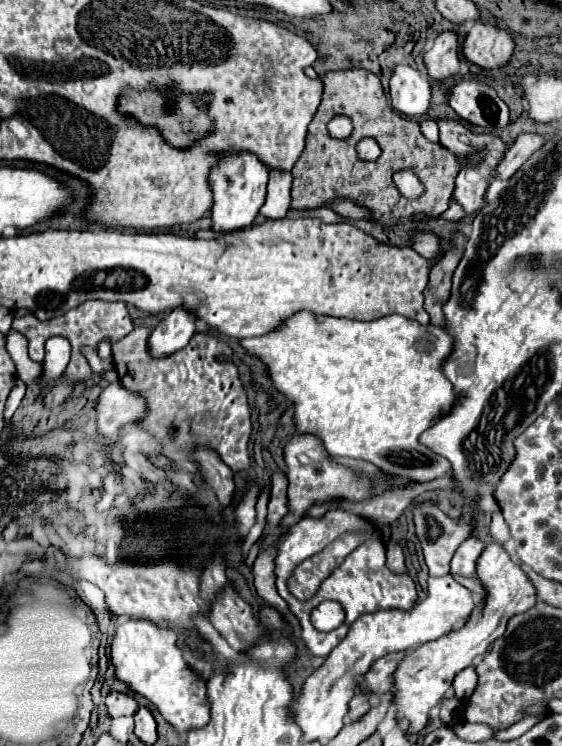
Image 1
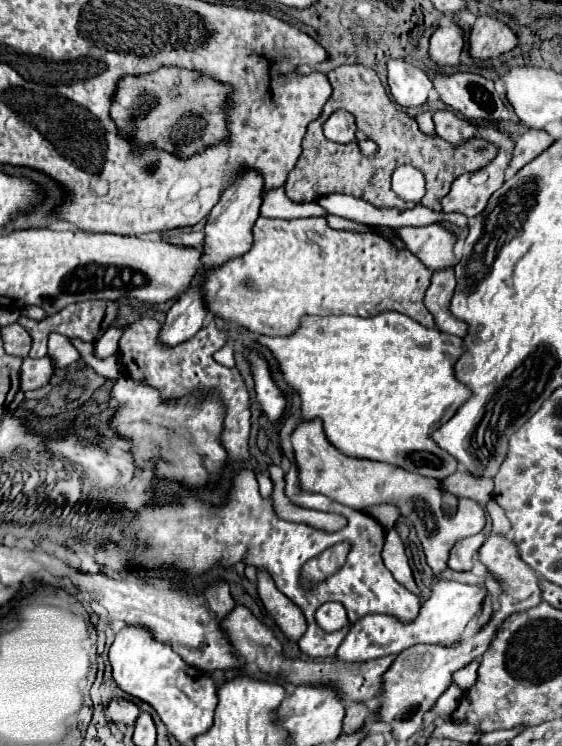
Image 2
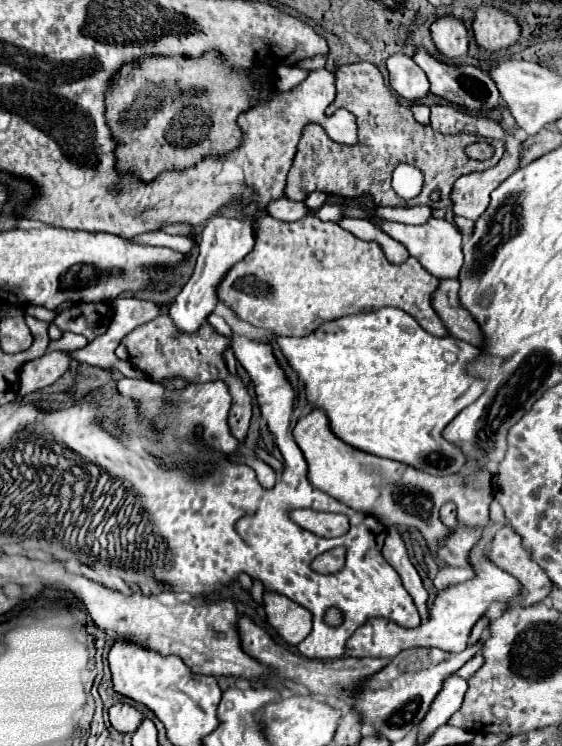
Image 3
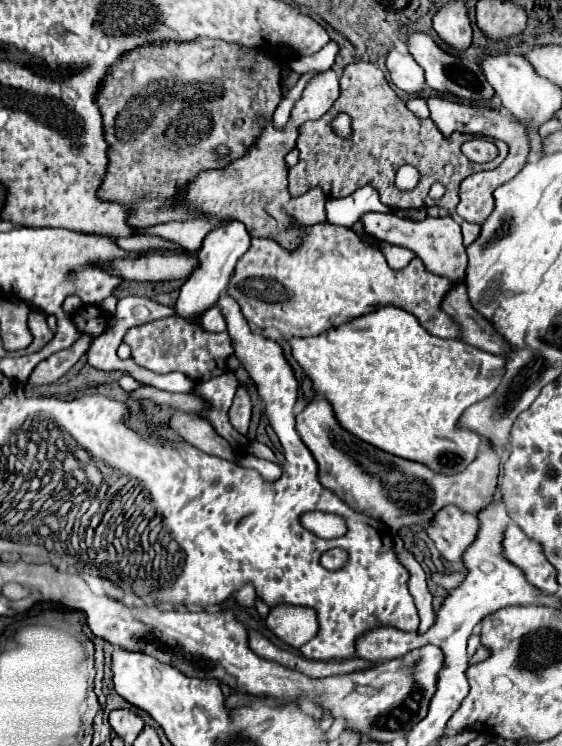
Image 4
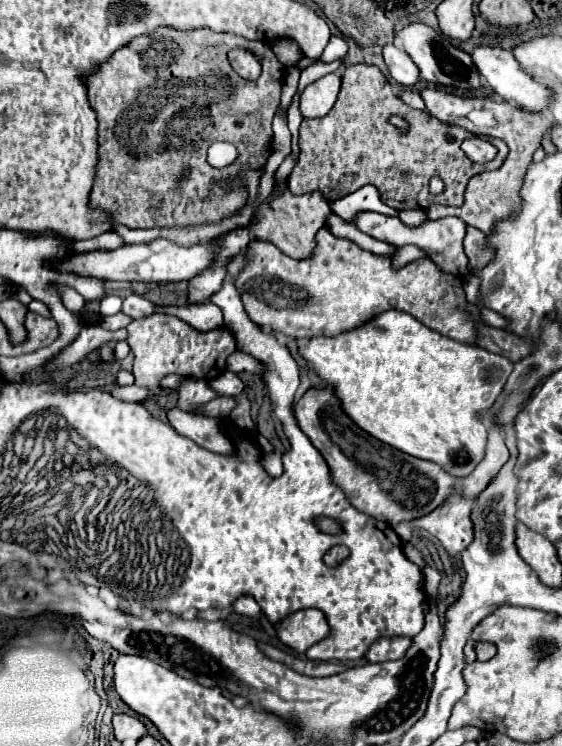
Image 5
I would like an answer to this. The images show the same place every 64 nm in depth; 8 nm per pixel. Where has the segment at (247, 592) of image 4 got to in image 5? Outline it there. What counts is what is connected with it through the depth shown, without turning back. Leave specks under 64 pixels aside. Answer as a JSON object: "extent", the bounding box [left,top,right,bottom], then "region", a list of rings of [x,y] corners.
{"extent":[233,596,261,620],"region":[[[241,596],[234,602],[233,610],[246,617],[250,617],[254,620],[260,619],[261,608],[252,596]]]}

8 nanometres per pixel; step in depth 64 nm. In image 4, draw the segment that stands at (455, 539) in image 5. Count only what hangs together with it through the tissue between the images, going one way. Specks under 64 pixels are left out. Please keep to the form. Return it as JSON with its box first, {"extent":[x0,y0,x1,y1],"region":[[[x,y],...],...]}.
{"extent":[426,504,478,562],"region":[[[448,504],[426,524],[426,532],[436,542],[442,558],[460,562],[464,550],[478,534],[478,520],[472,512],[464,512],[456,504]]]}

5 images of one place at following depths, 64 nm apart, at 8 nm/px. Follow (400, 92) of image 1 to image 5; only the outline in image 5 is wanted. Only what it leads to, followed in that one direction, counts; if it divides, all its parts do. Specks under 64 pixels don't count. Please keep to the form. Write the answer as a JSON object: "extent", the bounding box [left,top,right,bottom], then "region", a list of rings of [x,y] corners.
{"extent":[382,44,420,88],"region":[[[386,44],[382,54],[384,54],[384,62],[396,82],[410,88],[420,80],[420,72],[418,72],[416,64],[412,62],[412,58],[404,50],[396,48],[394,44]]]}

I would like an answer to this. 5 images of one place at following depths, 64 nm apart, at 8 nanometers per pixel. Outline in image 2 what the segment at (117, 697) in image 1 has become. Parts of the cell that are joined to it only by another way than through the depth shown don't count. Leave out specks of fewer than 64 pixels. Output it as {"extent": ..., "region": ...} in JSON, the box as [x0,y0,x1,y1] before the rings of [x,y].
{"extent":[108,700,140,726],"region":[[[112,700],[108,706],[108,716],[112,718],[112,722],[116,724],[126,724],[132,726],[136,722],[136,718],[140,716],[140,710],[134,702],[130,700]]]}

